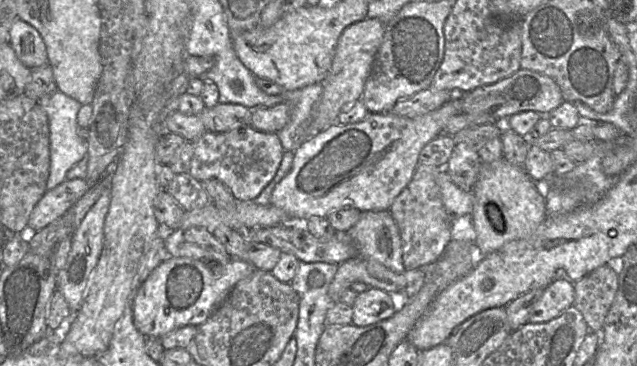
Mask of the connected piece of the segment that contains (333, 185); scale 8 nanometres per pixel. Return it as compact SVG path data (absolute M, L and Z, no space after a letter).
M452 99L451 101L447 102L445 105L434 111L412 118L380 112L371 113L368 117L357 123L340 124L339 122L336 122L316 136L311 137L310 139L305 141L294 151L292 166L289 172L284 176L284 178L282 178L281 181L275 186L270 196L269 203L270 205L285 211L291 219L297 222L297 224L303 225L307 220L311 218L327 217L331 212L346 207L355 207L360 210L360 212L389 210L394 199L412 180L419 162L419 155L421 150L429 141L442 134L443 125L450 117L459 114L463 114L461 113L461 102L459 102L457 99Z

